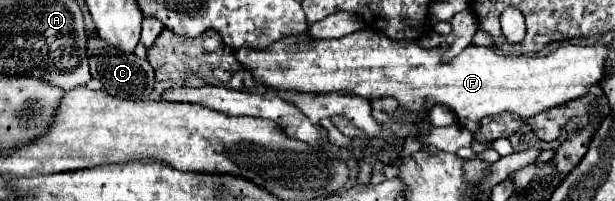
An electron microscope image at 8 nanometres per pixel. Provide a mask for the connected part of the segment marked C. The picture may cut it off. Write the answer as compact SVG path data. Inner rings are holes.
M96 33L88 37L88 61L90 61L90 73L94 79L100 79L104 89L122 99L148 99L154 91L154 69L146 59L138 59L134 53L116 51L116 47L108 47Z

